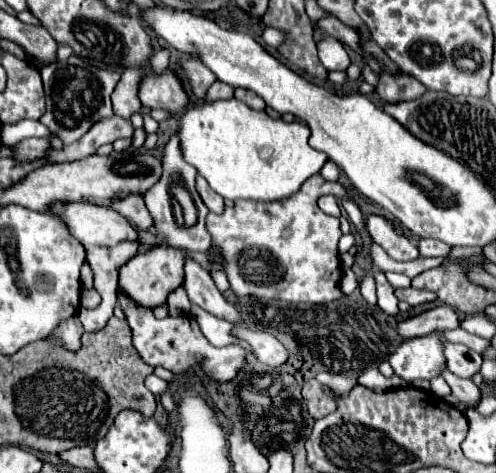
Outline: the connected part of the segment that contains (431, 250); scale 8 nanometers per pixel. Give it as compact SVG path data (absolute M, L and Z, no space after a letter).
M420 240L418 242L418 250L420 250L420 254L422 256L448 256L450 254L450 246L448 244L444 244L444 242L440 242L440 240Z

